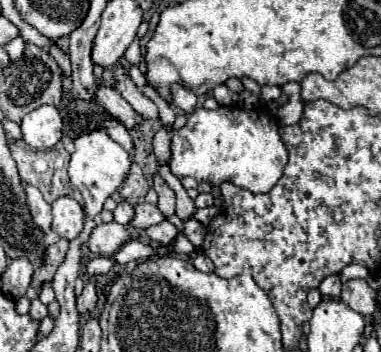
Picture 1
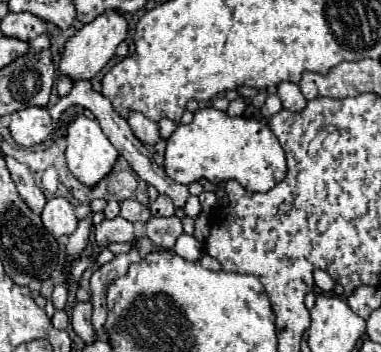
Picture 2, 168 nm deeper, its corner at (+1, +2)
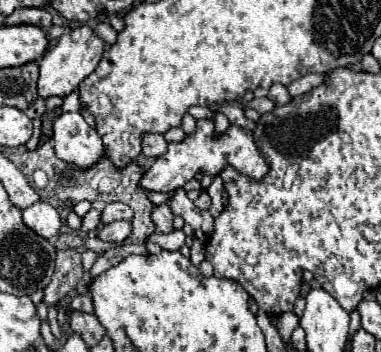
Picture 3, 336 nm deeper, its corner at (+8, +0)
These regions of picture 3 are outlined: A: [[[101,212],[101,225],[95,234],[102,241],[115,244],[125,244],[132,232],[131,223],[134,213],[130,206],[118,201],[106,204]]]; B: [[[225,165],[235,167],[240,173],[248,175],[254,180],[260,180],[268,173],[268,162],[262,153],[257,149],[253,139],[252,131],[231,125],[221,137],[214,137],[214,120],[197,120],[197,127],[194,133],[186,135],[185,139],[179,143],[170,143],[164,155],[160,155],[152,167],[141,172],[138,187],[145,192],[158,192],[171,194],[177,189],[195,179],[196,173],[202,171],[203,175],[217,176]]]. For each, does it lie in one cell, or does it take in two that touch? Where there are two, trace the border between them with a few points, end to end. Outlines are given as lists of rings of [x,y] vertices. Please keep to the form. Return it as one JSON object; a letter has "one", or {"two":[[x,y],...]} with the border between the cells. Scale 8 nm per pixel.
{"A":{"two":[[129,221],[118,219],[107,224],[101,224]]},"B":"one"}

